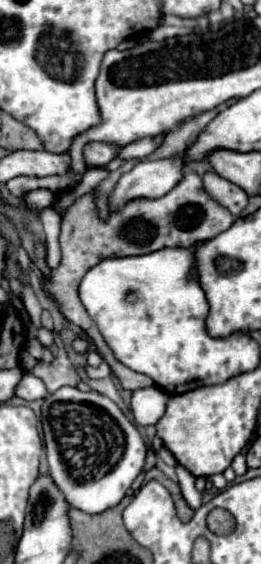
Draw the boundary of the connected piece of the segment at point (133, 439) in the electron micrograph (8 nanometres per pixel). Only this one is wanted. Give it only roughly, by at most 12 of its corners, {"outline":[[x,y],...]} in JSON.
{"outline":[[97,391],[43,401],[49,475],[71,507],[117,505],[145,441]]}

